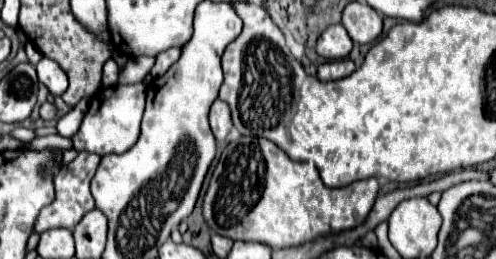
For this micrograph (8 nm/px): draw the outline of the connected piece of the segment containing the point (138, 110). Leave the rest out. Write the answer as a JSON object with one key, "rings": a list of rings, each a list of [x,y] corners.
{"rings":[[[116,85],[104,89],[98,97],[92,97],[90,109],[80,125],[80,131],[72,137],[76,151],[90,151],[98,155],[124,153],[140,135],[140,121],[144,113],[144,85]]]}

